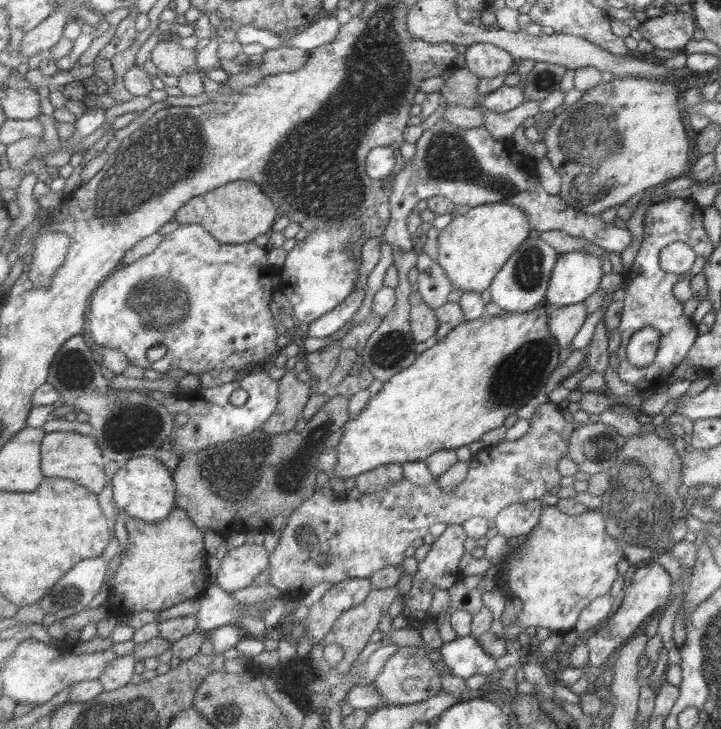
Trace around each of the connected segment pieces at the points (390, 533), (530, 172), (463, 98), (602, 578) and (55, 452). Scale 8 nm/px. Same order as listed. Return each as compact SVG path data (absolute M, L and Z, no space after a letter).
M548 400L538 404L529 419L529 428L525 434L513 442L504 439L498 445L486 446L471 455L466 477L449 492L439 488L437 478L433 478L433 482L425 486L417 486L408 479L401 478L389 484L385 491L361 494L355 500L346 496L325 497L317 490L292 514L288 525L281 532L279 547L271 554L273 590L281 593L295 590L307 593L322 582L337 584L353 578L368 579L373 572L385 566L400 565L404 559L403 552L411 546L411 542L417 538L422 539L429 532L429 526L436 522L461 525L472 517L492 520L508 504L541 498L553 486L559 484L561 475L556 468L557 460L568 454L568 440L577 425L573 420L565 420L555 403Z
M440 118L431 128L423 130L415 149L412 160L403 163L399 172L391 176L393 196L388 201L390 221L383 233L391 252L393 249L412 250L412 235L407 232L404 219L415 210L419 200L430 196L443 196L456 206L469 208L486 203L508 203L526 215L530 228L535 231L561 230L569 236L587 239L607 252L620 253L633 240L626 228L605 224L594 215L574 210L558 195L547 194L537 178L535 159L518 154L510 141L493 139L482 126L460 130Z
M452 68L452 74L444 80L439 94L443 96L446 106L476 107L479 102L477 95L478 78L469 70Z
M544 505L539 520L526 535L520 550L508 563L508 570L501 574L507 582L511 599L521 601L521 612L508 626L503 626L505 641L514 639L527 627L545 628L551 632L571 631L577 623L582 608L588 606L595 598L610 592L618 577L617 563L623 556L622 548L606 533L604 518L599 510L586 510L577 516L563 514L556 505Z
M57 431L47 433L42 445L42 470L46 477L70 478L89 487L95 494L103 492L107 481L111 480L105 474L104 451L98 440L92 435L83 435L73 431Z

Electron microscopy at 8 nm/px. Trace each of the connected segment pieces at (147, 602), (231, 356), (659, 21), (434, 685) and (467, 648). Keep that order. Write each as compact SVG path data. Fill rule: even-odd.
M176 507L164 521L157 523L145 522L141 519L131 518L127 523L128 548L122 558L118 569L109 582L110 594L106 605L109 607L110 615L118 621L129 617L131 614L143 611L155 613L167 610L183 601L201 598L210 586L210 578L205 572L209 554L205 550L205 538L203 530L189 516L187 510Z
M201 224L180 226L175 231L164 235L164 241L161 242L155 252L144 256L133 264L121 266L97 288L90 306L89 327L87 328L89 340L100 344L103 348L119 349L128 357L132 365L143 369L149 368L159 373L167 372L171 368L178 368L199 375L210 370L257 369L271 354L275 354L281 348L275 342L277 340L277 323L273 319L273 312L271 312L272 294L278 289L273 285L273 276L279 274L279 271L269 264L269 246L258 246L254 241L236 245L222 243ZM151 346L165 346L167 348L164 357L157 362L151 362L147 358L147 352Z
M690 12L664 13L662 16L647 18L639 23L638 31L654 48L663 50L683 50L683 46L692 39L696 28Z
M402 646L387 658L387 662L371 685L386 705L405 705L422 702L437 694L441 690L441 678L439 670L427 657L423 648Z
M470 635L444 642L438 651L446 666L446 674L463 680L473 674L489 674L495 669L495 659Z

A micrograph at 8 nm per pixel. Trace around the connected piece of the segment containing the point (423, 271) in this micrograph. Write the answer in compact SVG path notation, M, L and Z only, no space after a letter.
M423 252L417 254L417 289L421 300L433 310L447 302L452 286L444 270Z

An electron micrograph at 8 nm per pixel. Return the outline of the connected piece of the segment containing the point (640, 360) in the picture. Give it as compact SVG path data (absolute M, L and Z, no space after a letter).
M643 326L629 337L626 346L626 360L632 366L648 366L657 355L658 344L659 331L653 326Z

